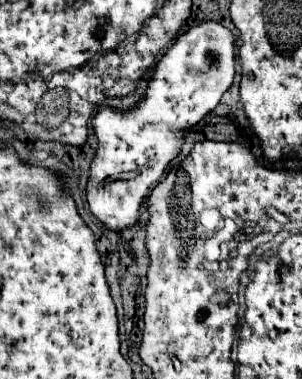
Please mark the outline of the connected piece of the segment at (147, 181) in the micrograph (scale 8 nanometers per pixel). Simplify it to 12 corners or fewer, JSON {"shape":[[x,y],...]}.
{"shape":[[203,22],[131,110],[99,108],[87,200],[111,230],[235,76],[235,36]]}

